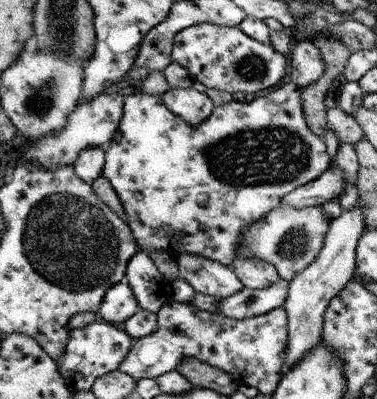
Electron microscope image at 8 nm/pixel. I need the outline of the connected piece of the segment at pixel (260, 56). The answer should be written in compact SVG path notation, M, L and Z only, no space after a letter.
M203 23L183 28L174 39L173 61L186 68L193 81L229 94L261 92L277 85L287 72L284 54L271 45L253 40L237 25L227 27Z

